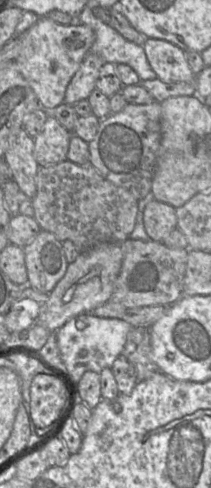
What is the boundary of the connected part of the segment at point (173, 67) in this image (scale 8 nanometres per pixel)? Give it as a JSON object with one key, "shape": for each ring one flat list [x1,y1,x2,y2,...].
{"shape":[[147,38,143,43,147,60,157,78,165,83,195,82,185,51,161,39]]}

